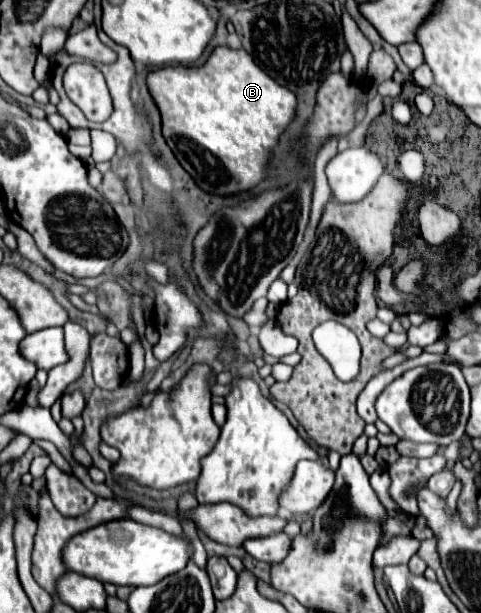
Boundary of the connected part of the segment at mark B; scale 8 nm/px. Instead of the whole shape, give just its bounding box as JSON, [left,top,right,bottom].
[147,46,297,196]

